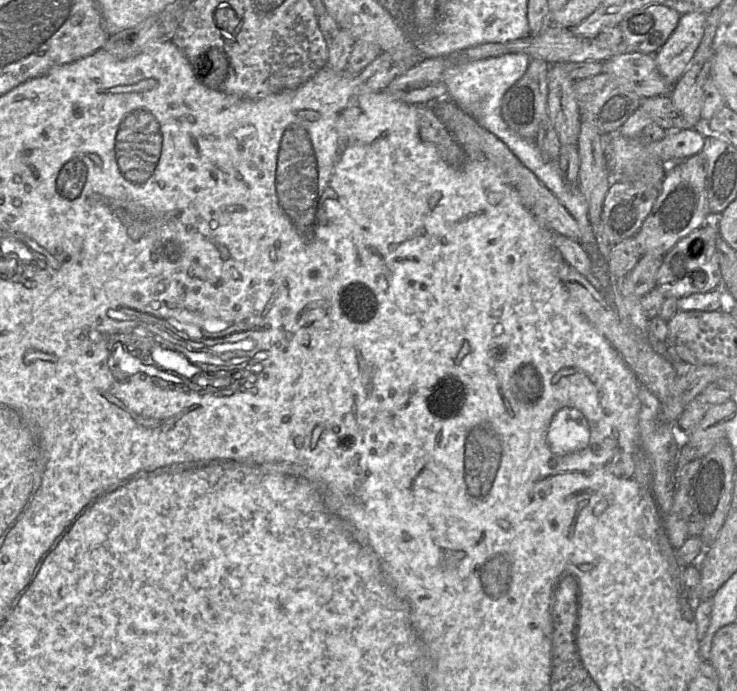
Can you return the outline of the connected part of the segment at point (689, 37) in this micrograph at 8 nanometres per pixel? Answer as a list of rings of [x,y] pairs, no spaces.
[[[708,13],[683,14],[666,43],[654,54],[657,68],[674,85],[684,74],[704,35]]]

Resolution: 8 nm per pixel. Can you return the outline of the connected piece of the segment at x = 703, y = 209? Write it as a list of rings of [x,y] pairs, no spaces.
[[[701,153],[669,164],[662,190],[642,226],[635,234],[640,251],[665,255],[681,238],[702,226],[710,210],[706,191],[706,168]]]

